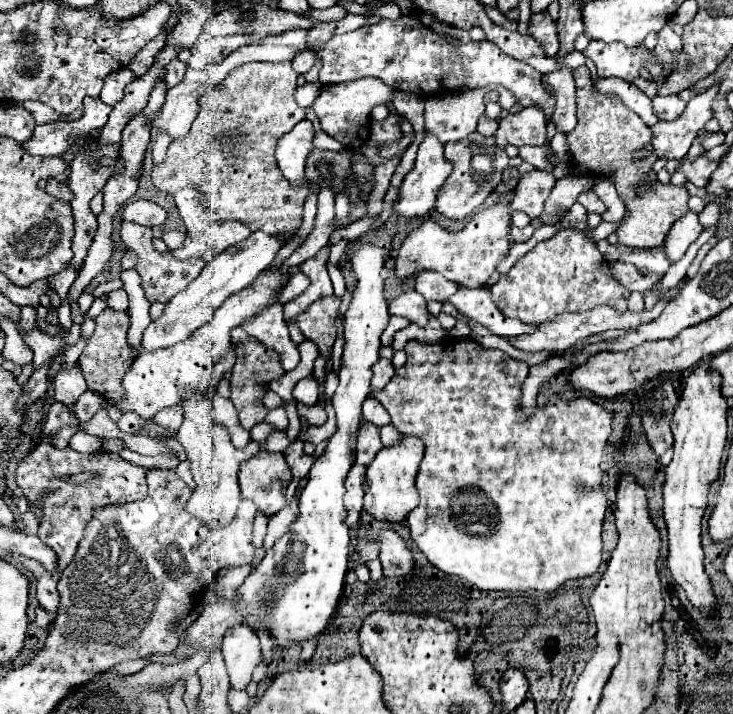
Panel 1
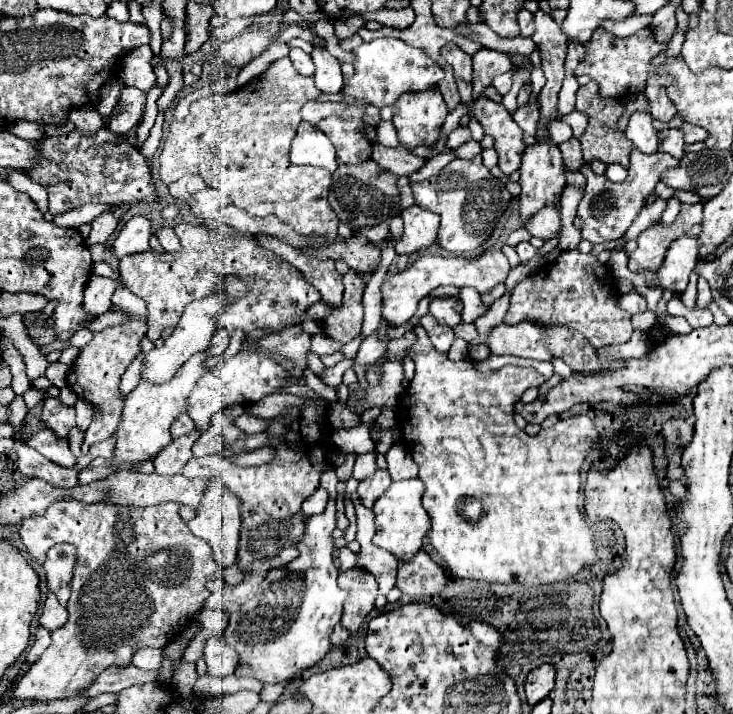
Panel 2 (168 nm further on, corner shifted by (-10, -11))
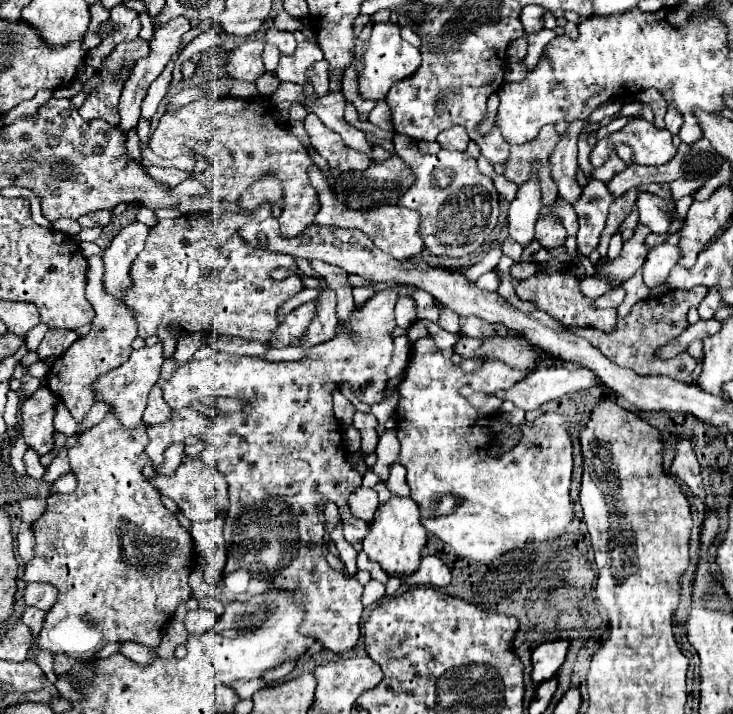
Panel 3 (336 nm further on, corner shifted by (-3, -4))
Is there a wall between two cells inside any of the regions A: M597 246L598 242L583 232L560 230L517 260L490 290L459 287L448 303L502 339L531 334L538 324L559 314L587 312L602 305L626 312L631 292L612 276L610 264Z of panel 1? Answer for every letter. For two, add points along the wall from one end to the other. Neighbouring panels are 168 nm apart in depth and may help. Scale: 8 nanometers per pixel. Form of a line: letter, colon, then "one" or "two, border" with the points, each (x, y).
A: two, border (490, 290), (489, 293), (492, 301), (505, 315), (520, 319), (533, 328)

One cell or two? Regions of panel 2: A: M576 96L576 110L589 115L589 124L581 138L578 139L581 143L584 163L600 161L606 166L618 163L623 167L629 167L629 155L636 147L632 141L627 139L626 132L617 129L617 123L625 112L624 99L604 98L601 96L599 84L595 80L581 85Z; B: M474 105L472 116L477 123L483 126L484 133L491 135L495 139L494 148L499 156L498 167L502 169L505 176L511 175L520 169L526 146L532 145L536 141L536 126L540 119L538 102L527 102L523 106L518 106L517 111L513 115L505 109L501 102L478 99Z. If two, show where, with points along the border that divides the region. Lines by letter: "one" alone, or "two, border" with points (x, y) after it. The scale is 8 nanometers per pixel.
A: one
B: two, border (512, 115), (514, 123), (523, 133), (523, 140), (526, 145)

